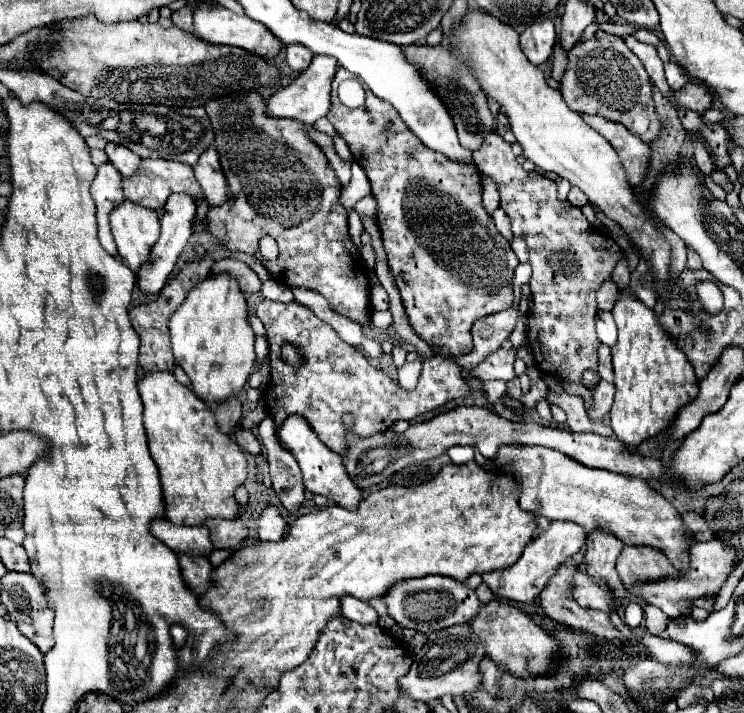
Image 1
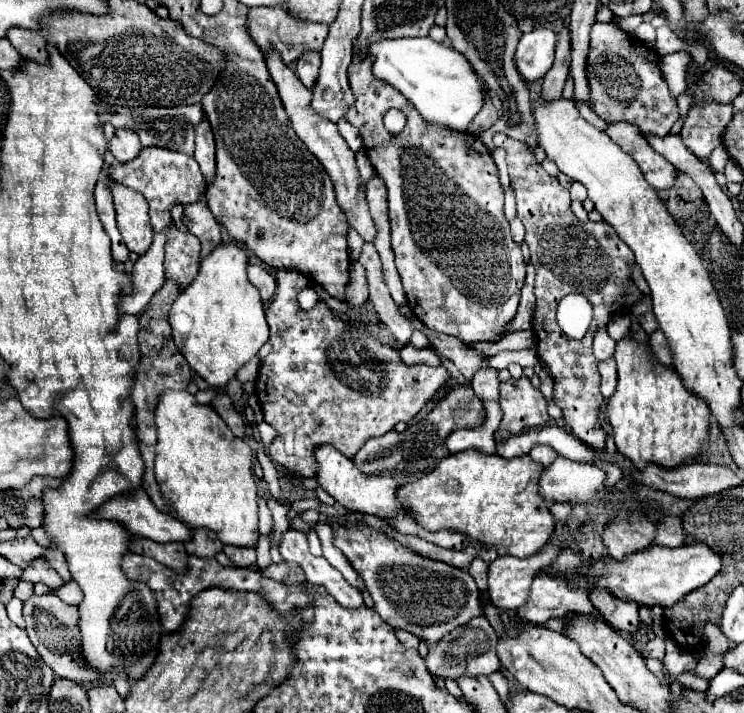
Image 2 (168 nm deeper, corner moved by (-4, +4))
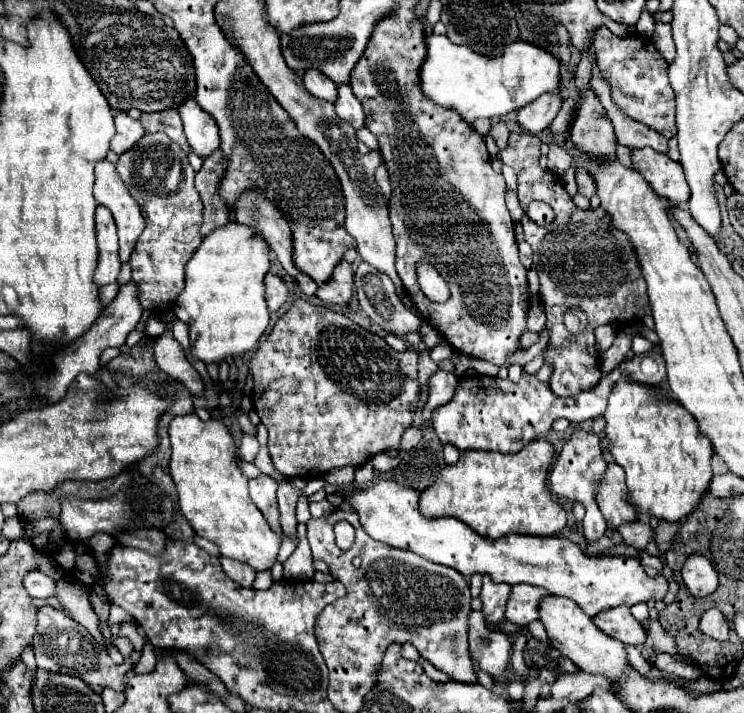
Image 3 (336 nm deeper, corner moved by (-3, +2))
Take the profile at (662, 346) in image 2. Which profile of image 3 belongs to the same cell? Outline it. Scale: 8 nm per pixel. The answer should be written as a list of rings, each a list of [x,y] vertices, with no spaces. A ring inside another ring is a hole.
[[[656,344],[650,352],[636,356],[628,362],[630,366],[636,368],[634,372],[624,372],[628,370],[628,362],[622,362],[612,374],[604,376],[598,386],[594,386],[588,392],[578,394],[578,400],[574,398],[558,398],[550,392],[548,382],[538,382],[532,374],[524,372],[520,382],[514,384],[510,380],[500,380],[492,376],[482,376],[474,374],[470,378],[460,378],[454,400],[450,400],[446,406],[440,406],[434,410],[432,426],[440,438],[442,444],[450,442],[458,446],[460,450],[494,450],[494,452],[518,452],[522,450],[528,442],[538,440],[548,434],[552,428],[552,422],[556,418],[566,418],[570,422],[584,422],[588,418],[598,418],[606,410],[608,394],[612,386],[622,378],[630,376],[636,382],[642,384],[658,384],[666,380],[666,370],[664,364],[658,362],[660,358],[660,346]]]

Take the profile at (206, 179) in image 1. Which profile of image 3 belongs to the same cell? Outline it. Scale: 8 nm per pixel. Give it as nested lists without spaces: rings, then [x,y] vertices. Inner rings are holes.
[[[188,98],[178,108],[182,122],[184,122],[184,134],[192,148],[192,152],[200,158],[208,158],[214,150],[220,146],[218,126],[210,114],[206,114],[194,98]]]

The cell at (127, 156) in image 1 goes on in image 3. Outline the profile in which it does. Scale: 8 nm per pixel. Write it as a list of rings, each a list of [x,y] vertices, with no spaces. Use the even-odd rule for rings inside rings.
[[[118,112],[114,122],[116,122],[116,134],[112,138],[110,150],[120,156],[126,150],[130,150],[144,136],[144,128],[138,120],[132,120],[126,112]]]

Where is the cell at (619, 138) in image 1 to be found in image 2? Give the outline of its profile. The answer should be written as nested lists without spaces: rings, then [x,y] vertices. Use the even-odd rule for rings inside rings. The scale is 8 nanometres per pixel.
[[[627,122],[611,124],[607,128],[607,136],[615,144],[619,144],[619,148],[627,152],[639,164],[639,168],[645,174],[645,180],[653,188],[665,190],[675,186],[677,168],[649,146],[647,140],[641,136],[641,132],[633,124],[627,124]]]

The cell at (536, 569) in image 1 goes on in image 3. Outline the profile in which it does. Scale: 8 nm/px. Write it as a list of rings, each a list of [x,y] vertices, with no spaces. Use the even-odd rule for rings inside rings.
[[[484,576],[480,598],[482,598],[482,606],[484,606],[482,610],[484,610],[486,622],[498,624],[504,620],[504,610],[510,598],[510,590],[512,590],[510,584],[504,584],[504,582],[498,584],[498,582],[492,582],[490,576]]]

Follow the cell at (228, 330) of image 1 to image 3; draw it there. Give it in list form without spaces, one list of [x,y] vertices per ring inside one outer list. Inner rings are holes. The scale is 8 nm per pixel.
[[[228,222],[226,226],[210,232],[200,248],[194,252],[190,262],[186,264],[186,288],[178,296],[176,304],[180,310],[174,312],[174,316],[190,326],[190,354],[210,364],[222,364],[228,356],[240,356],[244,352],[250,352],[264,330],[268,328],[270,310],[264,300],[264,276],[270,268],[270,256],[268,256],[268,244],[266,240],[248,226]]]

